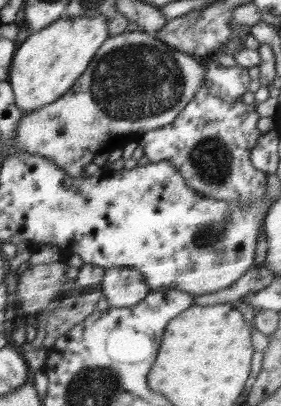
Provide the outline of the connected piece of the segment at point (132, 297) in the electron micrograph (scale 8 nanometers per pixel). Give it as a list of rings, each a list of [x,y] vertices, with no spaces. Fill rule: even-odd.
[[[114,267],[105,269],[101,280],[102,294],[111,307],[130,307],[152,291],[138,269]]]

